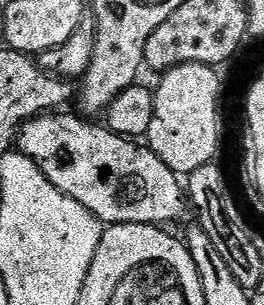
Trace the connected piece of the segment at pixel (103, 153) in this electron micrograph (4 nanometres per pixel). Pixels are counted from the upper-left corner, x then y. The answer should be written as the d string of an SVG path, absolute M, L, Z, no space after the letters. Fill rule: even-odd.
M45 112L20 128L19 153L25 154L66 196L78 200L101 224L133 222L160 226L176 222L186 210L182 182L166 163L147 145L114 134L107 125L95 126L87 117L75 118L68 112ZM131 178L141 178L140 199L120 202L120 189ZM181 198L181 199L180 199Z

